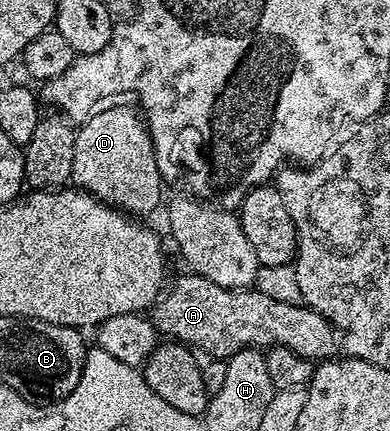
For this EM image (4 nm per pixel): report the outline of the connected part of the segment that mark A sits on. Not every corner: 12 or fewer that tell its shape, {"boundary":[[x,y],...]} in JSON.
{"boundary":[[184,272],[151,306],[164,338],[213,359],[280,345],[334,358],[320,313]]}

